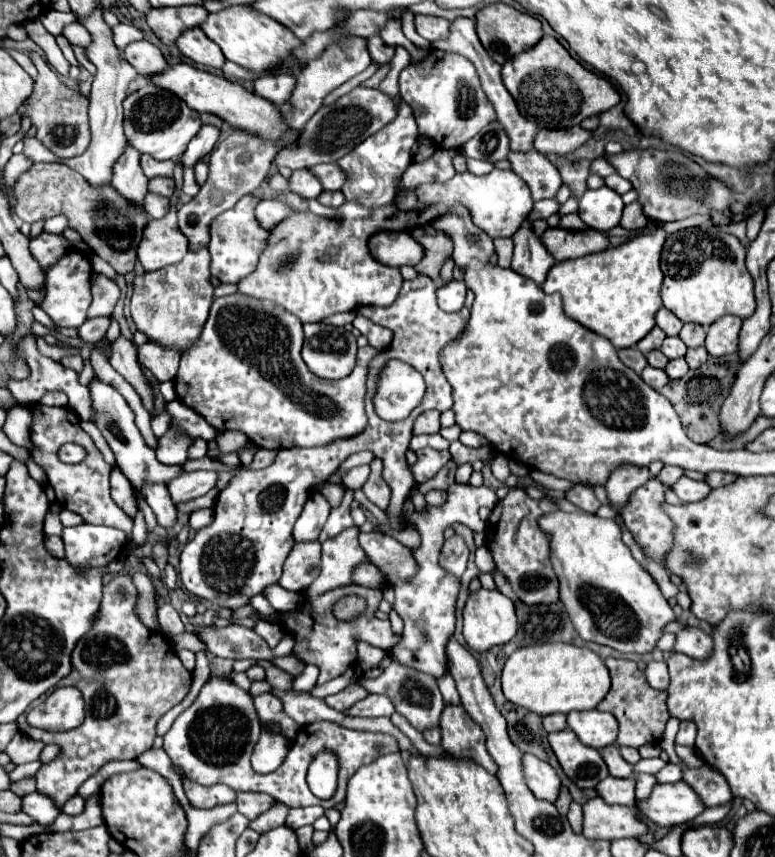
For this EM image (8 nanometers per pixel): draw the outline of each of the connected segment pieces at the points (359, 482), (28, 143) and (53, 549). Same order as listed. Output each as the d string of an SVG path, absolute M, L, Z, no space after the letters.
M359 466L342 474L342 482L346 488L361 489L370 475L370 466Z
M23 137L23 143L25 143L25 153L27 157L31 157L33 161L47 161L47 155L49 151L45 149L45 145L41 145L41 141L37 137Z
M45 537L45 549L57 559L63 557L63 541L59 537Z

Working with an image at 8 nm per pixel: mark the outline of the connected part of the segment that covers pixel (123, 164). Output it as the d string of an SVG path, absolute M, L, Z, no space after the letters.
M127 145L121 161L117 161L117 165L113 169L111 185L117 189L117 193L125 201L143 209L143 199L147 195L147 181L149 179L143 175L143 171L139 167L137 149L131 149L131 145Z

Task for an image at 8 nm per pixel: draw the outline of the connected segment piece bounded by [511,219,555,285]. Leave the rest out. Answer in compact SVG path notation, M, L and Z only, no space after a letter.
M523 219L521 227L513 235L513 243L515 243L515 251L513 251L511 269L541 285L555 259L547 253L547 249L535 235L533 223L529 219Z

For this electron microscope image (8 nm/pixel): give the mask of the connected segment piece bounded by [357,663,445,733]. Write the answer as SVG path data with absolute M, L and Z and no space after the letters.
M391 663L381 677L377 679L357 679L359 685L363 685L367 689L367 693L383 693L387 697L391 697L397 713L401 713L417 731L425 733L427 729L437 729L439 727L439 719L441 719L441 713L445 709L445 703L441 699L441 693L439 693L439 687L437 687L437 681L427 675L427 673L419 673L419 671L413 671L413 669L407 669L403 665L395 665Z

